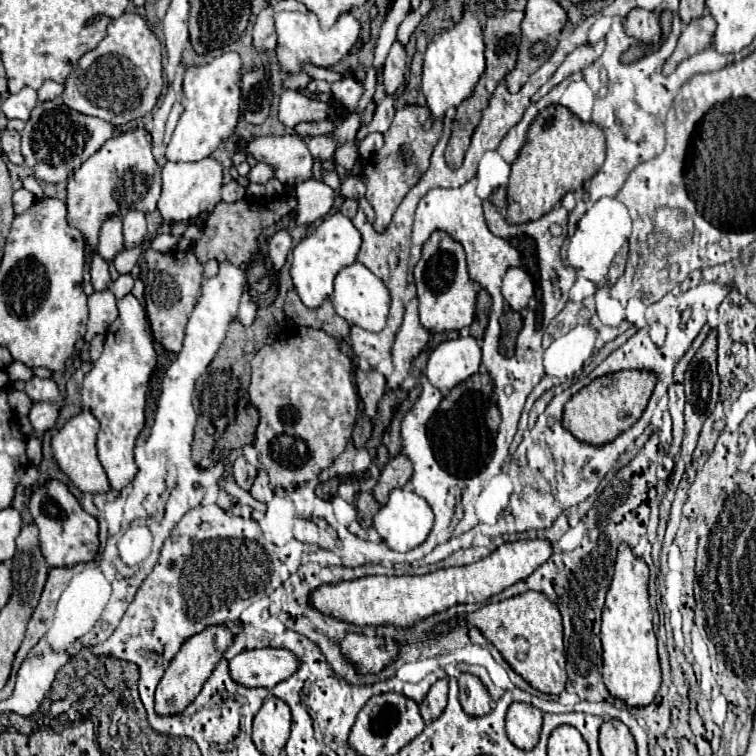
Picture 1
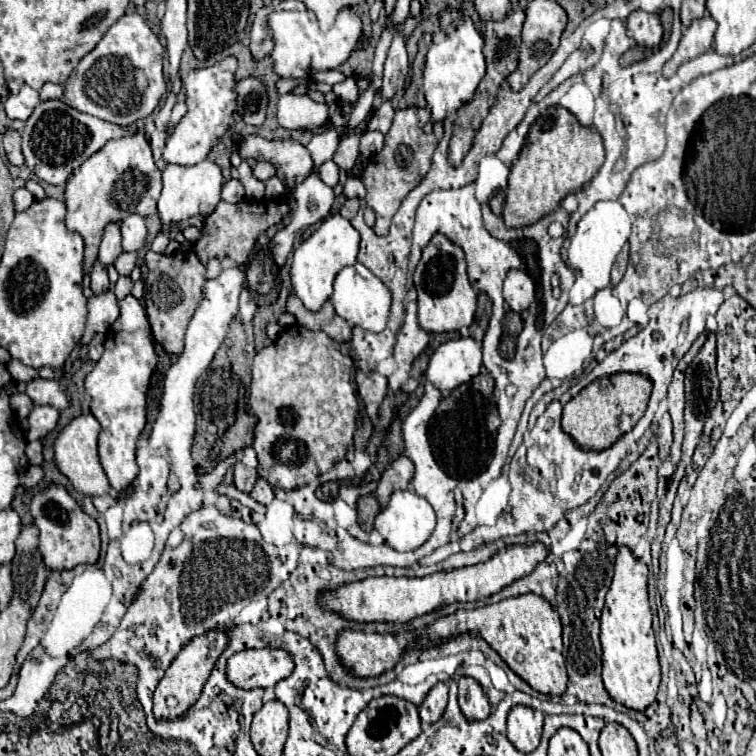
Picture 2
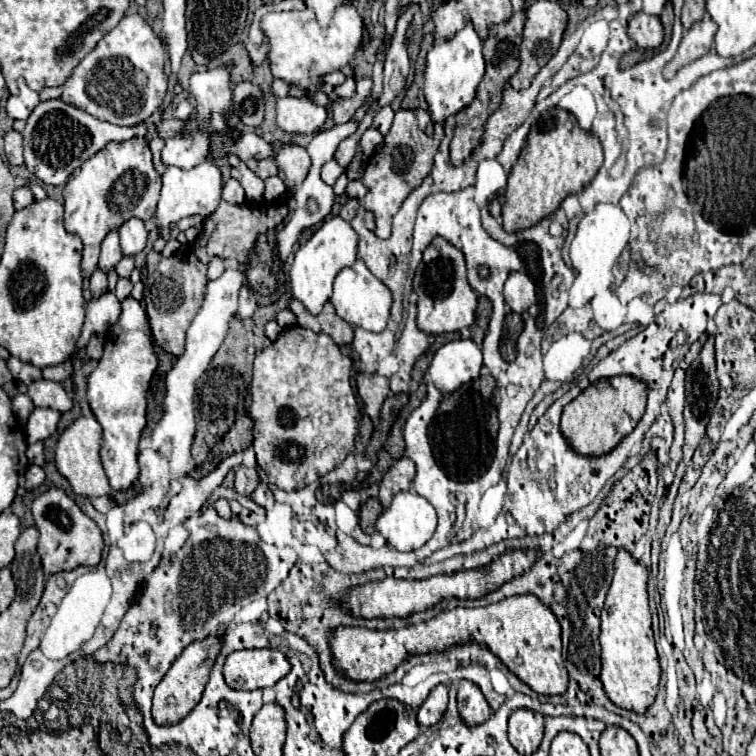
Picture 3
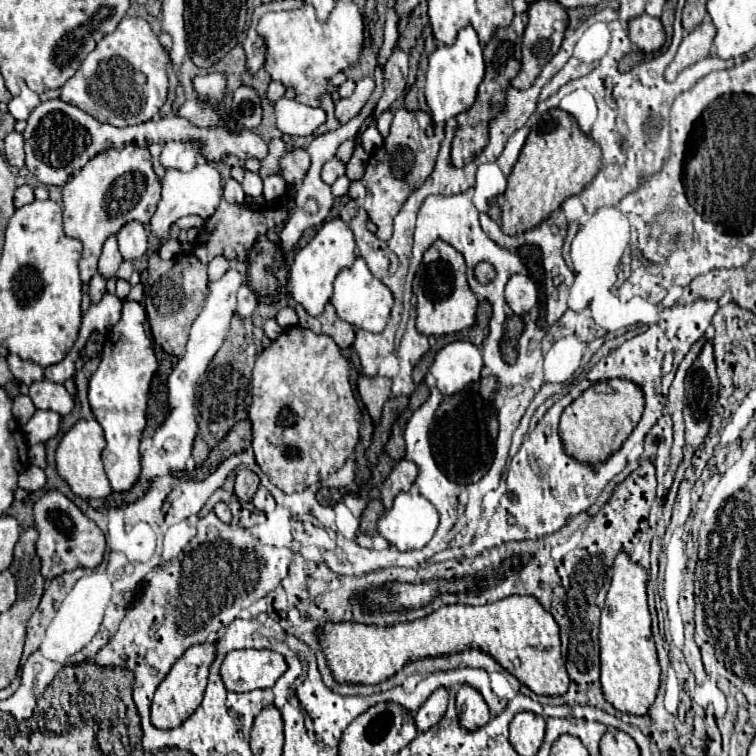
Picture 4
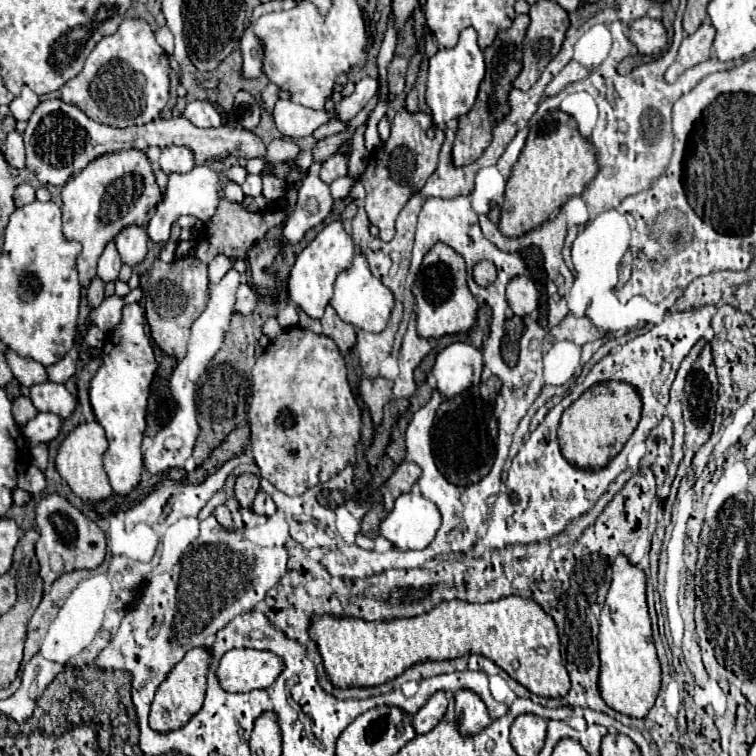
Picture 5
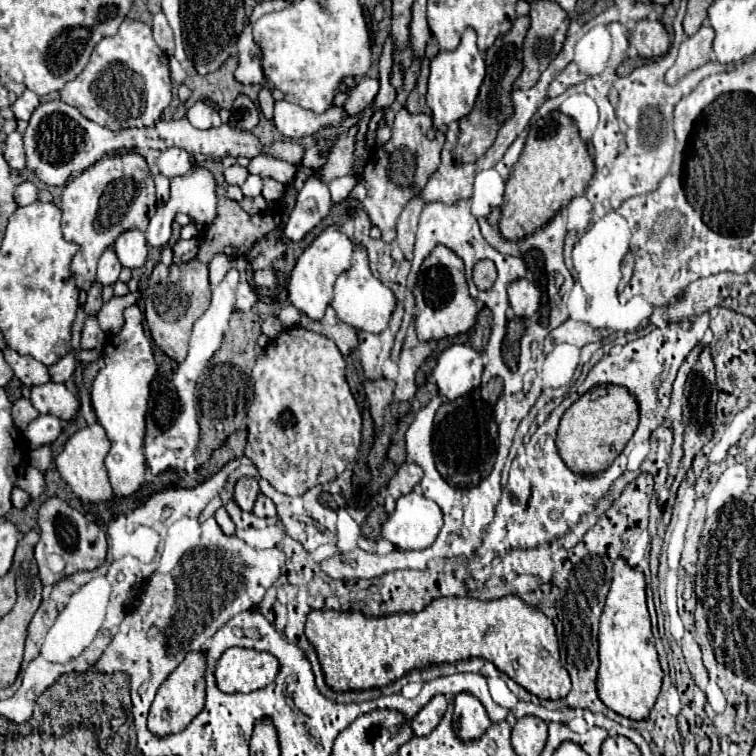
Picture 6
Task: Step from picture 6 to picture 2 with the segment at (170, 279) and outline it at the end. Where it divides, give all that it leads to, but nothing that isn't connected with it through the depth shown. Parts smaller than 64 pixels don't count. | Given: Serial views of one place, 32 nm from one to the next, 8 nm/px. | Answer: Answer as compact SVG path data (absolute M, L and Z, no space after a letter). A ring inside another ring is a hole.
M178 250L172 256L148 252L146 254L146 266L148 266L148 278L146 278L146 292L144 292L144 304L148 322L152 326L154 340L170 354L180 354L184 350L184 334L188 328L188 322L192 320L206 284L206 266L196 258L192 250Z

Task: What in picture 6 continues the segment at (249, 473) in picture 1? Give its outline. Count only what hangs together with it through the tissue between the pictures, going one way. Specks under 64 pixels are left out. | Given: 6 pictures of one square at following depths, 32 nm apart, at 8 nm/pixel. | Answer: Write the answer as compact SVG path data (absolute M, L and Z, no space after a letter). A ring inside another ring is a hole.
M240 478L234 488L234 502L244 512L252 512L258 494L260 494L260 490L258 490L258 482L254 478Z

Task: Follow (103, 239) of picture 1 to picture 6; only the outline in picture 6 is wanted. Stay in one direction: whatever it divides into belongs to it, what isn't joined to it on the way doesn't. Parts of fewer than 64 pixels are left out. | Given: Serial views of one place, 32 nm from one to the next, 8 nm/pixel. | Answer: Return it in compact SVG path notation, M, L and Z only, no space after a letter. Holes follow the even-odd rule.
M108 248L108 250L102 254L100 262L98 262L96 282L98 282L102 288L104 288L104 286L114 286L114 284L118 282L120 270L122 270L122 266L120 266L120 262L118 262L114 250Z

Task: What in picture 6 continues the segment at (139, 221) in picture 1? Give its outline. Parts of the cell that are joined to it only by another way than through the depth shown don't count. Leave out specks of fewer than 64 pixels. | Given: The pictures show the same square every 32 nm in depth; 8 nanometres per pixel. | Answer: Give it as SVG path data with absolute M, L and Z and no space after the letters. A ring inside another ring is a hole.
M128 230L128 234L122 234L116 244L114 244L114 252L120 260L122 266L126 268L142 268L146 262L146 240L144 240L144 232L140 230Z

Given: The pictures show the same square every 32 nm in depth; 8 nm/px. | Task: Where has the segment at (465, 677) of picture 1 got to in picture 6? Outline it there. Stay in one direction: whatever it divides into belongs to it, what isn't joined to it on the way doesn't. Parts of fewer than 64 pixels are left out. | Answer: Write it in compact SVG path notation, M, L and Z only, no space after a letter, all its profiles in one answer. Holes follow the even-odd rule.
M458 694L454 700L454 732L462 742L472 742L478 740L490 726L490 718L484 710L484 706L480 704L478 698L474 698L472 694Z

